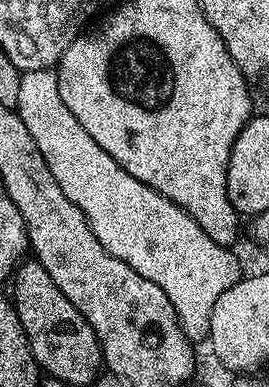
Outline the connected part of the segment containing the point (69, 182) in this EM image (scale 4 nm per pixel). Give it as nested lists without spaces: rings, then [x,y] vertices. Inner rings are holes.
[[[54,68],[23,72],[20,78],[20,98],[18,99],[16,111],[18,117],[24,122],[24,126],[28,126],[28,134],[32,134],[32,142],[36,142],[36,147],[40,149],[40,154],[44,154],[44,162],[48,162],[48,170],[52,170],[52,178],[56,182],[56,186],[60,186],[60,190],[64,190],[64,194],[71,202],[76,202],[76,206],[84,214],[92,234],[96,234],[100,246],[104,246],[104,250],[108,254],[120,258],[120,262],[128,262],[128,266],[132,266],[132,270],[136,270],[136,274],[148,278],[148,282],[156,282],[156,286],[160,286],[160,290],[164,290],[164,294],[168,294],[168,302],[172,302],[172,306],[178,315],[180,326],[187,338],[191,342],[205,341],[210,334],[212,306],[216,306],[216,301],[220,299],[220,294],[224,294],[224,290],[228,290],[228,286],[236,286],[236,282],[241,280],[244,275],[244,269],[238,265],[238,256],[234,253],[234,250],[212,242],[212,238],[208,238],[208,234],[204,234],[204,230],[200,230],[197,222],[184,209],[176,206],[176,202],[164,198],[164,194],[152,190],[152,186],[144,186],[144,182],[132,178],[132,174],[128,174],[128,170],[124,170],[124,166],[120,166],[120,162],[116,162],[116,158],[112,158],[112,154],[108,154],[108,150],[104,150],[104,146],[100,146],[100,142],[96,142],[96,138],[92,138],[92,134],[88,134],[88,130],[84,130],[84,126],[80,126],[80,122],[76,122],[76,114],[72,114],[72,110],[68,110],[68,105],[64,102],[64,98],[60,98],[60,82],[58,81],[58,73]]]

